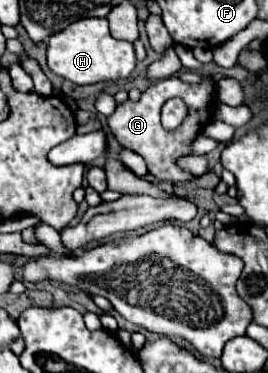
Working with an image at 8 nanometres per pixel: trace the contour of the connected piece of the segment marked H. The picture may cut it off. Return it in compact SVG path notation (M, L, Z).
M87 17L71 23L57 35L51 35L47 41L47 63L49 69L69 79L75 85L91 85L99 81L119 81L127 79L135 69L135 49L129 41L117 41L111 37L107 19Z

